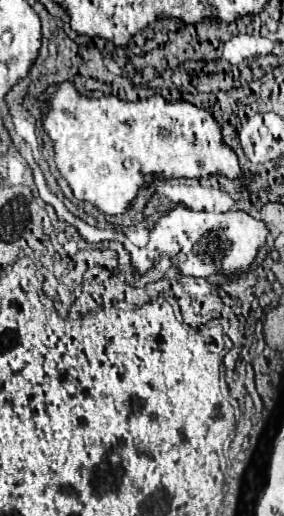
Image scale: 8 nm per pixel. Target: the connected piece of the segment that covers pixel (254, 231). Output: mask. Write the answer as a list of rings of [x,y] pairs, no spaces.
[[[20,149],[20,151],[22,151],[22,157],[28,161],[28,165],[32,167],[34,181],[36,181],[36,185],[38,185],[40,197],[56,209],[56,215],[58,215],[62,221],[68,221],[70,225],[74,225],[74,227],[78,229],[78,233],[80,233],[86,241],[90,241],[90,243],[98,243],[98,241],[106,241],[106,239],[124,243],[124,247],[126,247],[126,249],[130,251],[130,255],[132,255],[132,267],[134,267],[136,275],[146,273],[152,265],[156,265],[156,263],[158,263],[158,259],[160,259],[162,255],[170,255],[170,257],[172,257],[172,265],[176,265],[176,267],[180,269],[180,273],[184,273],[184,275],[192,275],[192,277],[210,277],[210,275],[214,275],[214,273],[218,273],[218,271],[224,271],[224,273],[236,273],[236,271],[244,271],[244,269],[254,261],[254,257],[256,257],[258,249],[266,243],[266,235],[268,235],[266,225],[264,225],[262,221],[256,221],[254,217],[250,217],[250,215],[248,215],[248,213],[244,213],[244,211],[212,213],[212,211],[190,211],[188,207],[176,205],[176,207],[172,207],[170,211],[166,211],[164,215],[160,215],[160,219],[154,223],[154,227],[150,229],[150,243],[148,243],[146,247],[136,247],[136,245],[134,245],[134,243],[132,243],[132,241],[130,241],[122,231],[92,227],[92,225],[84,223],[80,217],[76,217],[74,213],[70,213],[70,211],[64,207],[64,203],[62,203],[62,201],[60,201],[60,199],[58,199],[58,197],[48,189],[42,169],[40,169],[40,167],[38,167],[38,163],[36,163],[36,161],[32,161],[32,157],[30,157],[32,153],[24,153],[24,149]]]

